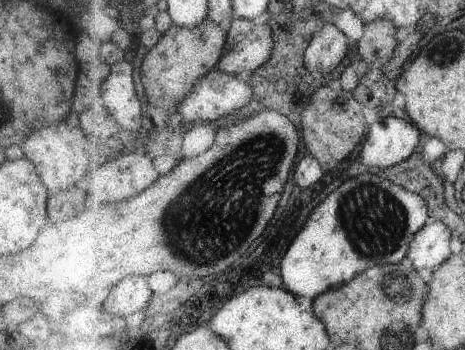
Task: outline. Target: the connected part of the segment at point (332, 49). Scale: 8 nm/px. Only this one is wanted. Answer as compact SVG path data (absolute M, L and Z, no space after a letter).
M328 23L308 47L305 64L312 72L330 76L353 49L351 39L338 26Z

